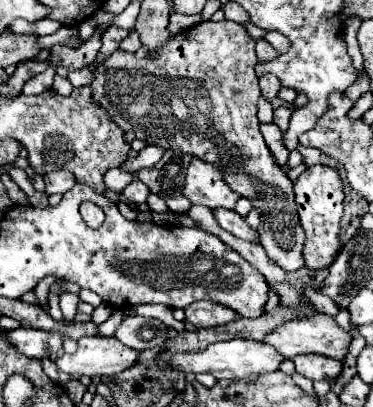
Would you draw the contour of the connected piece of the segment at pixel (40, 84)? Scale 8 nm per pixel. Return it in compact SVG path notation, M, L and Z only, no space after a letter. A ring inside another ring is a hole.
M49 66L47 70L43 70L41 74L33 76L31 80L27 80L27 84L23 84L23 94L39 94L45 90L51 90L51 76L57 72L57 67Z

